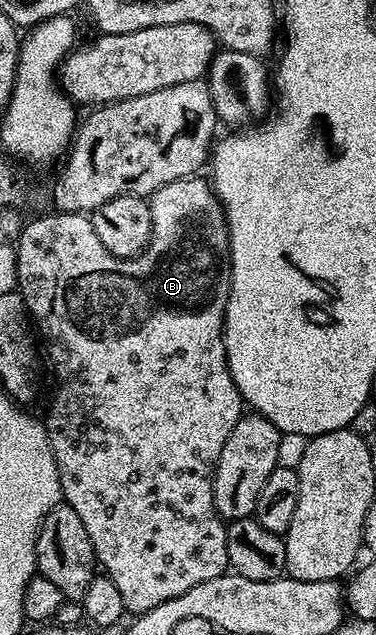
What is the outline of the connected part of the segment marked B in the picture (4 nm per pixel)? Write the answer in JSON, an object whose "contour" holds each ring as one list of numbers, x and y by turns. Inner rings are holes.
{"contour":[[195,175,193,177,185,177,184,179,176,179,172,183,164,183,162,187,150,194,148,204,150,206,150,219,152,221,150,241,146,244,146,248,136,257,117,257,116,255,112,255,108,251,108,247,104,247,104,243,100,243,100,238,97,237,90,218,85,212,60,213,50,211,47,217,38,217,35,221,28,222,23,227,18,241,16,240,16,260,18,263,16,289,24,299,26,312,30,314,33,324,36,326,37,336,41,340,42,337,46,340,44,353,45,356,46,353,50,356,50,365,54,368,55,379,58,380,58,386,54,389,54,398,50,401,50,410,47,411,46,417,44,416,44,424,46,426,46,434,50,440,50,446,52,447,52,455,56,459,58,478,60,479,60,487,62,488,62,501,70,505,72,511,76,511,76,515,80,515,80,523,84,523,84,531,88,531,88,539,92,539,92,547,94,548,94,556,97,564,100,566,101,572,105,576,110,577,112,583,116,583,116,587,120,591,120,599,124,599,126,613,130,615,137,615,144,611,152,611,152,607,160,607,160,603,168,603,168,599,176,599,176,595,184,595,184,591,189,591,191,587,196,587,196,583,208,583,208,579,216,579,220,574,227,572,229,559,226,530,228,525,214,506,214,469,217,467,217,461,220,459,220,453,224,448,224,443,228,440,228,435,231,434,237,421,244,414,242,396,228,368,226,348,224,347,224,335,222,334,224,319,226,318,226,304,228,303,228,295,230,294,230,232,226,226,226,212,222,209,222,203,214,193,213,184,207,178,205,181,202,175]]}

